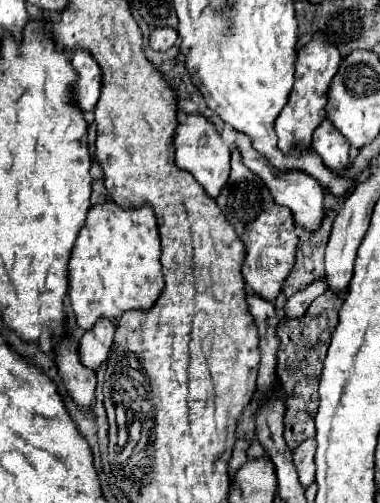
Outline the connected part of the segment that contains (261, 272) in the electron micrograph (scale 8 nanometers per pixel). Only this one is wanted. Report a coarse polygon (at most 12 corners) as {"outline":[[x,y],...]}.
{"outline":[[231,156],[215,200],[245,244],[243,278],[275,300],[295,260],[289,208]]}

